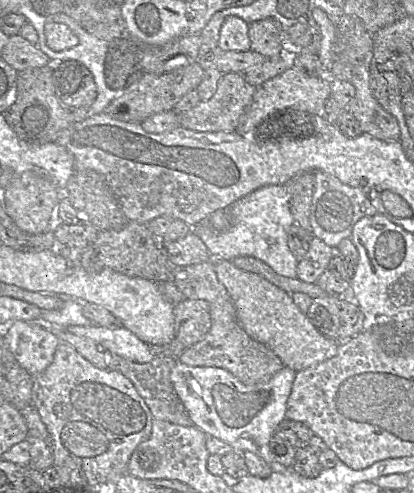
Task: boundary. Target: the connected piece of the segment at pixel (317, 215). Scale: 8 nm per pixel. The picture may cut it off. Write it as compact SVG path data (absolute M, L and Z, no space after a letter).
M315 171L315 186L309 216L310 231L314 237L336 248L343 239L351 236L358 220L375 214L377 209L362 190L345 185L328 173Z

